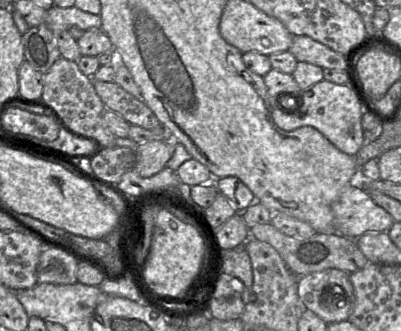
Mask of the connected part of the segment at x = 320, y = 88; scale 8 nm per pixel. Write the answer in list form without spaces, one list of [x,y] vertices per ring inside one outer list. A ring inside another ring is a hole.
[[[323,79],[297,97],[295,105],[282,110],[273,108],[272,118],[284,131],[311,126],[321,132],[338,150],[355,156],[364,146],[362,116],[364,111],[353,90],[347,84],[335,84]]]

